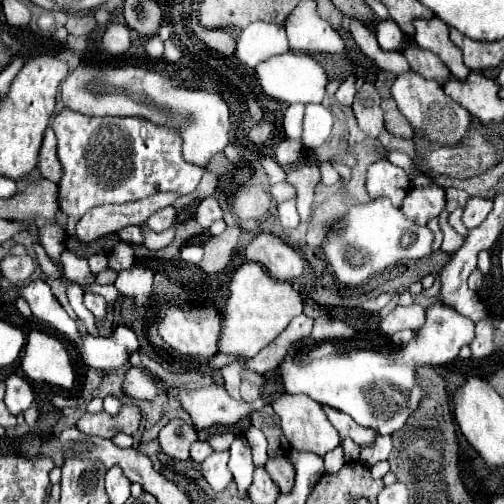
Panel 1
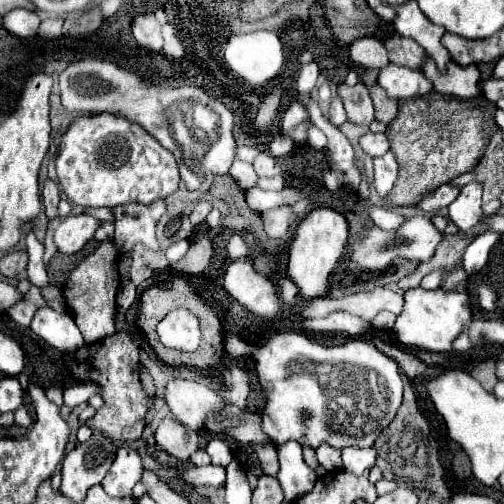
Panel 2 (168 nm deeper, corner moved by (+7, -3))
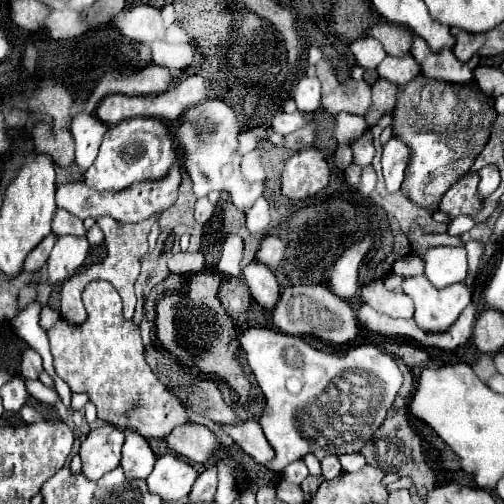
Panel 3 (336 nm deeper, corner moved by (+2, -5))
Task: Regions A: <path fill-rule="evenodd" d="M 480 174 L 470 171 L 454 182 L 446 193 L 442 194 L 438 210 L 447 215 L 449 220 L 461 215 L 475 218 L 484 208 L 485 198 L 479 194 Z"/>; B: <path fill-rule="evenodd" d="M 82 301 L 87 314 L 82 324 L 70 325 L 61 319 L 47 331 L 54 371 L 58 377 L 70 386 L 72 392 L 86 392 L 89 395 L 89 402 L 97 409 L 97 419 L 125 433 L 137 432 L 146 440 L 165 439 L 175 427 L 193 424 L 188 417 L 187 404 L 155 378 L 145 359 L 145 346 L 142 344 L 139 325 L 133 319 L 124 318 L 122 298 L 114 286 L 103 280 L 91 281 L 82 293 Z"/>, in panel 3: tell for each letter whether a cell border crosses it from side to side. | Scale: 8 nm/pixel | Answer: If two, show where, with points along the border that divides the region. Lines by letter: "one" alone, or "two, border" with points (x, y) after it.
A: one
B: one

